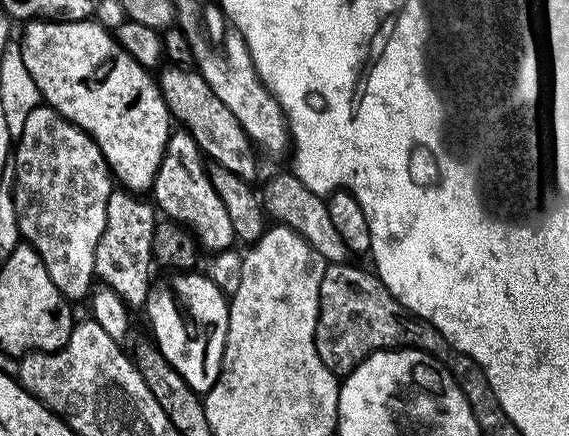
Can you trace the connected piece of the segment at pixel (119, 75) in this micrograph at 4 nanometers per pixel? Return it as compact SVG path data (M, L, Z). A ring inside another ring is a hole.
M35 18L25 28L26 33L20 37L24 66L28 66L28 74L32 74L32 82L36 82L43 101L57 110L65 120L84 129L98 143L113 179L123 189L135 194L149 193L153 189L156 172L160 170L172 131L170 108L164 102L151 69L145 68L135 56L128 54L128 50L118 45L113 31L90 18Z

